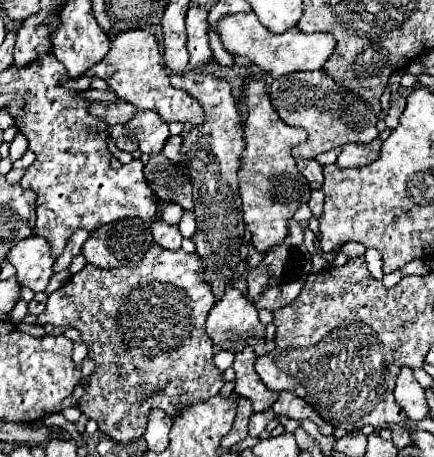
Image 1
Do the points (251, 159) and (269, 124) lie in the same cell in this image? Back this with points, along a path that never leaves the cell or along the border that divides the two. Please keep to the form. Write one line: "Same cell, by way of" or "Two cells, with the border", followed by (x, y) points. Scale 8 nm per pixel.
Same cell, by way of (254, 141)

